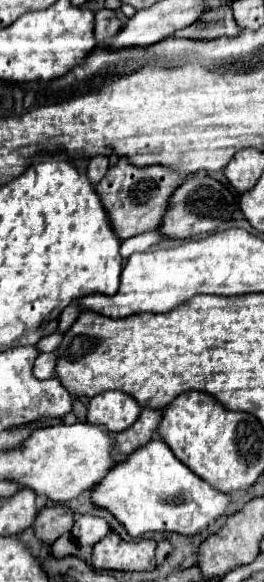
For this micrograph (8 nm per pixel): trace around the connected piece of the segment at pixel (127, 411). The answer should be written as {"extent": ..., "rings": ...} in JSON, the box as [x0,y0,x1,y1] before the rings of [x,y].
{"extent":[88,390,142,432],"rings":[[[110,390],[94,396],[88,402],[88,422],[102,426],[106,432],[122,432],[140,416],[142,408],[124,392]]]}

